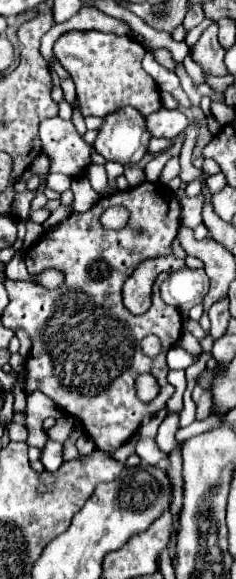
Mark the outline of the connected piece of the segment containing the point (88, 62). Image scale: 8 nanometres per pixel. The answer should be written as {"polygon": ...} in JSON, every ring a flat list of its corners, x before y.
{"polygon":[[95,30,67,32,55,42,53,54,75,80,77,100,83,116,103,118,121,106,133,106,143,116,159,110,157,84,141,68,146,50,141,42,133,40,131,36,115,36]]}

